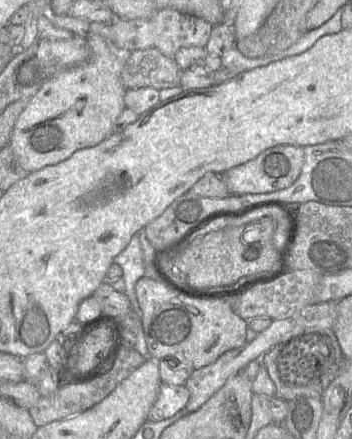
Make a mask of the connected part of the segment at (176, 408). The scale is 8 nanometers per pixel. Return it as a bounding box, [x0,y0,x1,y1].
[148,384,189,422]

